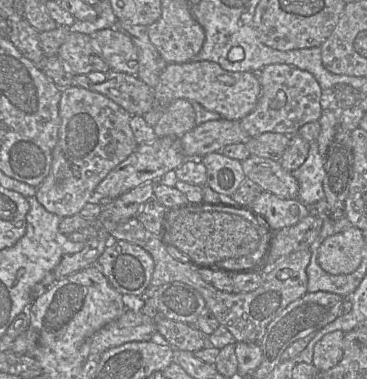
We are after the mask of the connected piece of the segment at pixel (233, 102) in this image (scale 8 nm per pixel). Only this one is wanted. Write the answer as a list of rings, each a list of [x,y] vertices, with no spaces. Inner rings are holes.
[[[191,61],[168,64],[153,91],[155,107],[143,116],[151,127],[158,123],[163,111],[177,99],[197,102],[208,111],[218,113],[223,119],[241,121],[256,107],[261,86],[257,73],[229,72],[215,62]]]

